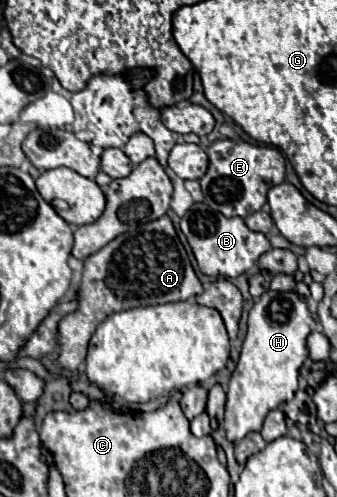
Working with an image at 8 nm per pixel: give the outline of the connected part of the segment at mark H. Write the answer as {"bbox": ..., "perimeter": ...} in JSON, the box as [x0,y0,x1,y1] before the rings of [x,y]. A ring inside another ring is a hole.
{"bbox":[224,289,316,443],"perimeter":[[[266,289],[248,315],[248,333],[242,345],[240,361],[232,373],[226,401],[224,429],[228,441],[236,443],[250,431],[260,431],[268,411],[280,407],[294,397],[298,389],[300,367],[308,359],[306,337],[316,327],[316,315],[308,309],[308,301],[296,291]]]}

